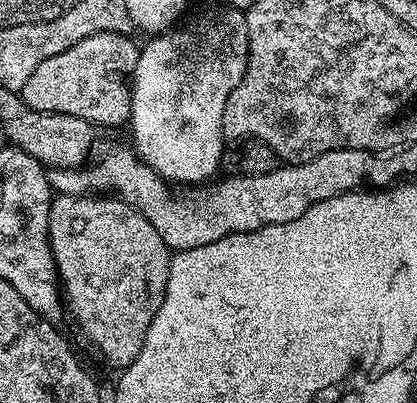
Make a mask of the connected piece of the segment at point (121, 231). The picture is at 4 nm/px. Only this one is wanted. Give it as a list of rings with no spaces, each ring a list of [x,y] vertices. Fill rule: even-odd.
[[[103,194],[81,196],[56,195],[54,199],[52,199],[51,209],[49,210],[49,230],[47,231],[47,237],[51,243],[51,253],[55,259],[55,268],[59,271],[61,292],[65,297],[65,304],[69,309],[70,315],[71,312],[75,315],[75,320],[79,323],[80,330],[87,335],[88,342],[91,343],[109,363],[116,364],[116,369],[122,370],[133,362],[133,358],[137,358],[137,354],[141,354],[141,346],[145,342],[145,334],[149,330],[149,326],[153,322],[153,318],[157,314],[161,302],[165,298],[165,286],[169,282],[169,266],[171,265],[173,252],[168,248],[165,242],[162,241],[160,234],[157,234],[157,230],[150,225],[150,222],[148,222],[134,206],[127,204],[126,201],[120,198],[106,200],[105,196],[106,195]]]

